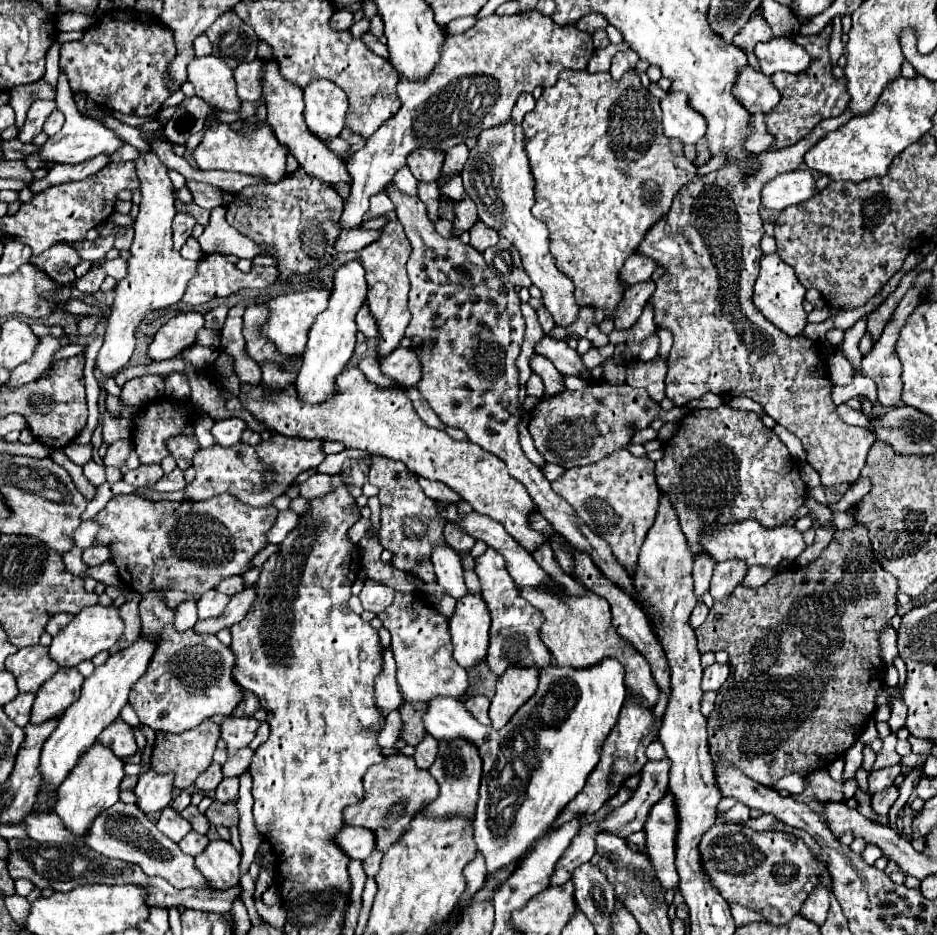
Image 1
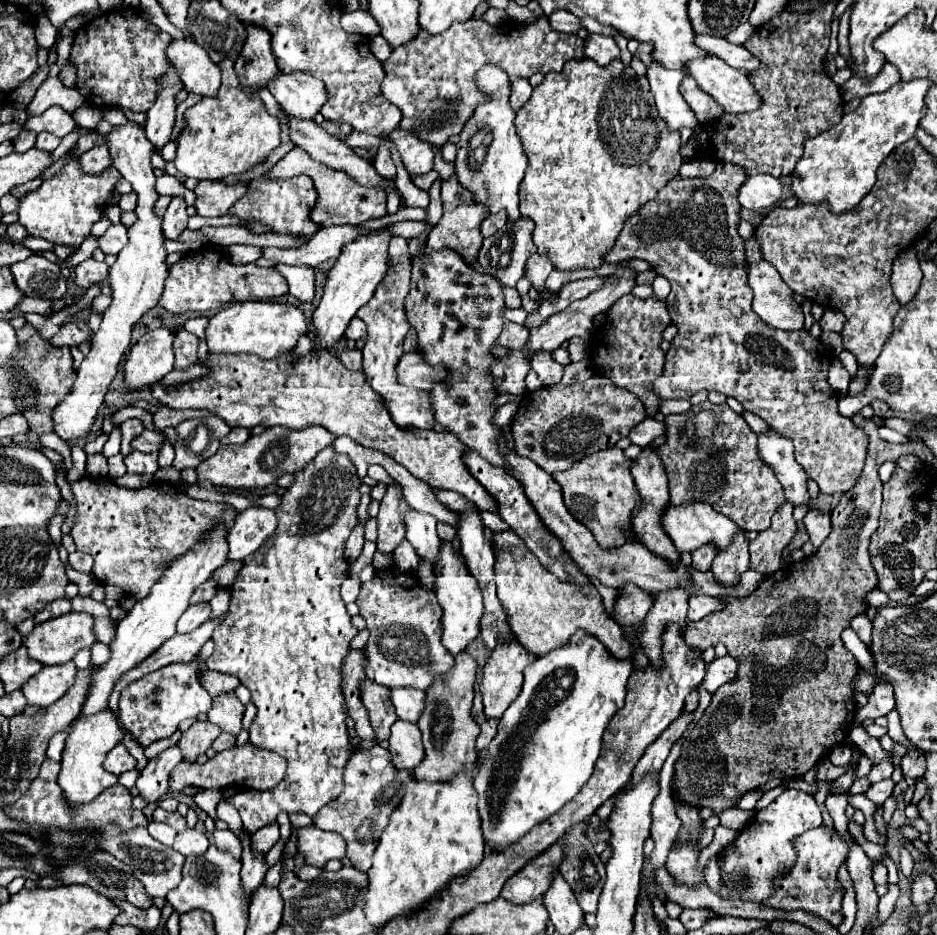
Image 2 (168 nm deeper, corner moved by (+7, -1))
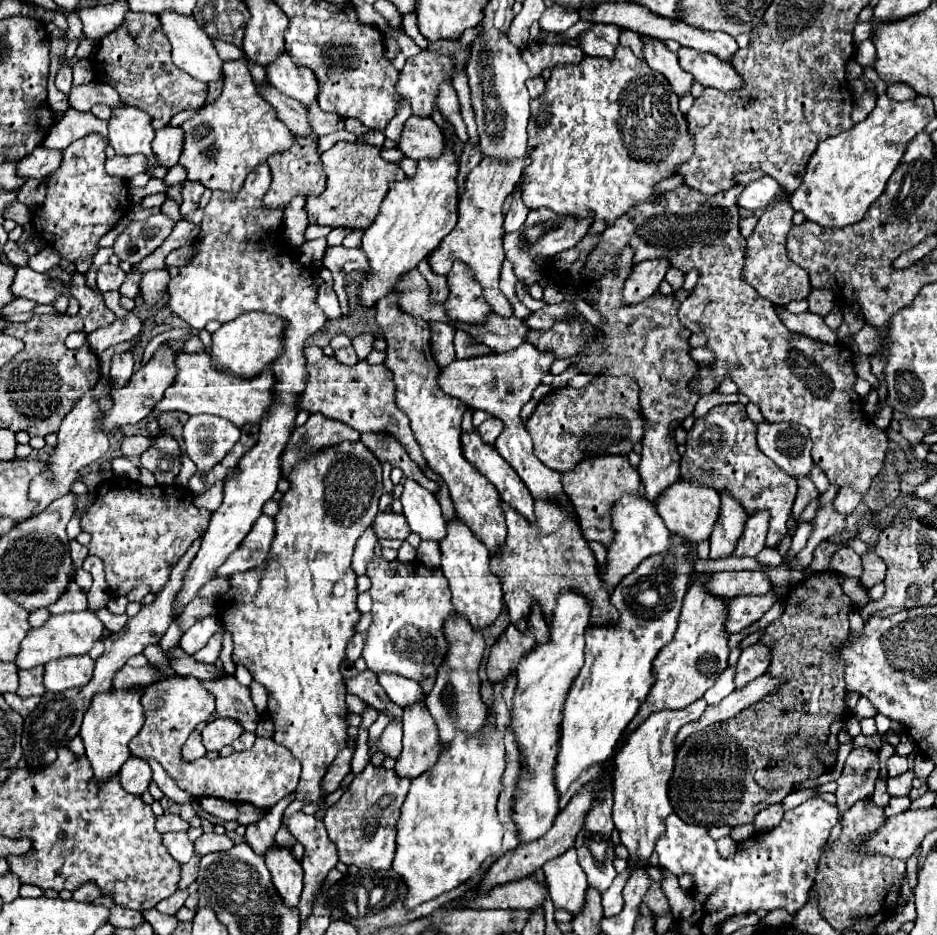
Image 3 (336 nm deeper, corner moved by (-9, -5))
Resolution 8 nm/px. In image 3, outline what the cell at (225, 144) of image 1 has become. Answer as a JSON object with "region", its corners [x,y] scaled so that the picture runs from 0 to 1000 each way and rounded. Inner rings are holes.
{"region":[[[263,63],[256,65],[243,65],[239,67],[239,93],[237,99],[231,108],[220,110],[213,119],[207,121],[207,125],[203,125],[201,129],[196,129],[192,136],[196,140],[196,159],[192,166],[192,176],[199,181],[201,191],[203,194],[213,194],[220,202],[224,204],[243,204],[243,206],[252,206],[258,202],[263,187],[277,174],[282,174],[288,166],[292,164],[301,164],[307,157],[312,157],[314,149],[309,138],[295,125],[295,119],[288,110],[284,110],[275,97],[273,91],[267,82]]]}

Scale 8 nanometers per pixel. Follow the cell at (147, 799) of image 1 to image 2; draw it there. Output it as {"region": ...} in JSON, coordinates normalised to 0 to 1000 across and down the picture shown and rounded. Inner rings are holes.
{"region":[[[181,799],[152,822],[149,831],[145,833],[145,844],[158,861],[169,859],[181,846],[181,827],[192,814],[192,803],[188,799]]]}

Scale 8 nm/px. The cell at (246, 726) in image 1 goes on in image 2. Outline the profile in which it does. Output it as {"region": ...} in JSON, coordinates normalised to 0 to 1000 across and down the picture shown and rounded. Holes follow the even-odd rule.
{"region":[[[252,743],[228,745],[228,754],[222,760],[222,771],[233,775],[237,782],[254,786],[258,782],[258,767],[263,756],[254,750]]]}

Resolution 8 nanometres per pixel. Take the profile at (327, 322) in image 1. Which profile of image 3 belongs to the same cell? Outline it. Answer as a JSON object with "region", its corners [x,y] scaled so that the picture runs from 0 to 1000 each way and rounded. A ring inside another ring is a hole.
{"region":[[[476,144],[476,157],[467,170],[448,170],[440,191],[418,196],[414,209],[408,215],[406,230],[388,247],[386,268],[391,271],[397,290],[391,292],[384,309],[384,322],[388,328],[397,328],[406,318],[412,318],[429,294],[442,288],[470,258],[485,245],[489,236],[489,168],[485,153]]]}

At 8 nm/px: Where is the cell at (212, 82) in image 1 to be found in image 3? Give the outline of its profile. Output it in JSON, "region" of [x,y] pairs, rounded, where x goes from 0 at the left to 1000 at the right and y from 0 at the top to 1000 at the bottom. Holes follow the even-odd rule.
{"region":[[[173,12],[169,16],[171,27],[175,37],[179,40],[181,48],[184,48],[184,67],[199,76],[201,80],[205,80],[211,87],[224,89],[224,87],[233,87],[237,82],[237,63],[233,61],[226,42],[218,35],[218,31],[207,22],[207,18],[201,16],[192,16],[188,12]]]}

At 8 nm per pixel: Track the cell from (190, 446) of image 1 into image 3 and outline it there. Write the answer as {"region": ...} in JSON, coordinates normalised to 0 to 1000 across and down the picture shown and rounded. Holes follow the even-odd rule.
{"region":[[[154,465],[134,467],[128,474],[128,484],[132,489],[149,489],[156,482],[156,478],[160,478],[160,474],[162,474],[162,470],[160,467],[154,467]]]}

